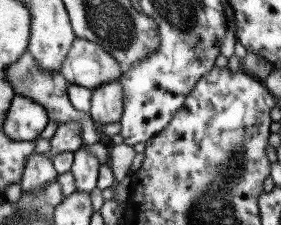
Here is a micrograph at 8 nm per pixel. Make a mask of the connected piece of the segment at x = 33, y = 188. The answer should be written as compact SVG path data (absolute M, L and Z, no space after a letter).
M30 153L25 160L21 174L20 188L22 193L35 193L42 190L50 181L56 178L51 159L42 153Z

